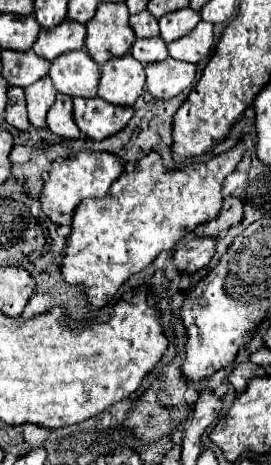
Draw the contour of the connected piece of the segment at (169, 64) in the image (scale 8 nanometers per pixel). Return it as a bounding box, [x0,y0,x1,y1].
[146,58,196,98]

